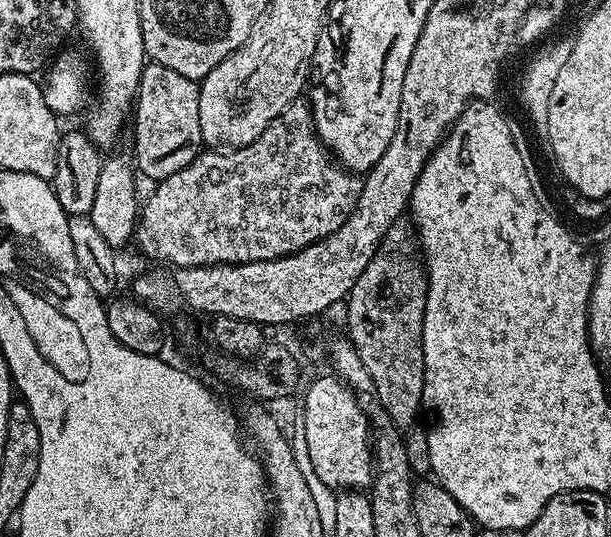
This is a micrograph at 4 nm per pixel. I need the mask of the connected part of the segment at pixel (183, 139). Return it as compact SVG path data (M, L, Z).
M154 62L144 63L133 105L133 124L134 120L135 156L133 155L133 164L138 175L148 176L151 182L169 178L169 174L177 174L177 170L192 164L204 147L201 114L199 113L199 84L185 78L185 74L177 74L177 70L169 70L169 66L161 66Z

